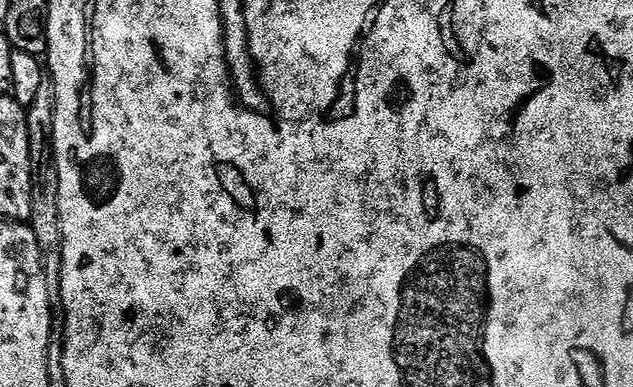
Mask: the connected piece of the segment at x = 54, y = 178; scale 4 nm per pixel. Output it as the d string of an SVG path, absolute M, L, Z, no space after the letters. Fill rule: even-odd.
M51 78L42 81L38 97L26 109L28 112L28 132L30 133L30 165L32 166L32 200L28 223L38 241L38 253L44 266L44 276L48 294L56 297L60 293L60 270L62 269L62 233L58 213L58 173L52 157L52 134L54 133L54 89Z

